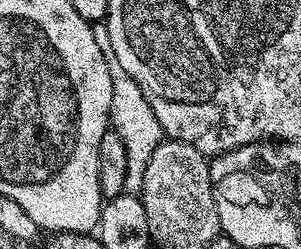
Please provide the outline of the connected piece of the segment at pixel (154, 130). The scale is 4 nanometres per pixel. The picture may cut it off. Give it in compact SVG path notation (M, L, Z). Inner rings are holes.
M100 21L93 26L93 37L97 37L97 45L111 70L113 81L113 101L111 102L110 126L117 133L121 133L121 141L125 141L125 149L129 153L129 173L127 174L127 185L131 189L142 188L145 177L145 165L149 165L149 157L153 157L153 149L163 142L165 136L161 129L161 121L153 113L149 101L145 99L145 93L141 93L141 85L121 69L121 61L113 53L113 45L109 41L109 29L106 22Z

